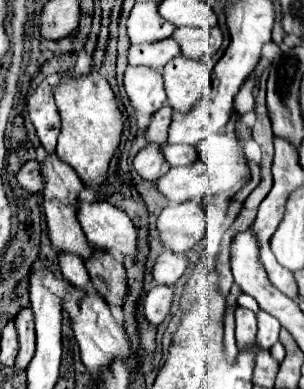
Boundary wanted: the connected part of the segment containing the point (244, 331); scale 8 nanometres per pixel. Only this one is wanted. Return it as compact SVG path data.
M246 308L236 310L236 344L250 350L256 340L256 314Z

